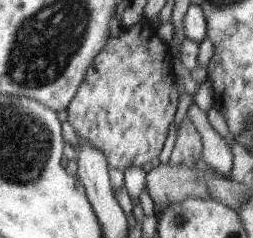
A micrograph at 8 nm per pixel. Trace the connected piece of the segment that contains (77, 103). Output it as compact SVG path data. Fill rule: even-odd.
M142 17L136 25L122 27L118 37L106 41L66 111L76 135L104 155L108 169L124 173L126 167L148 167L160 155L176 105L178 95L168 45Z

